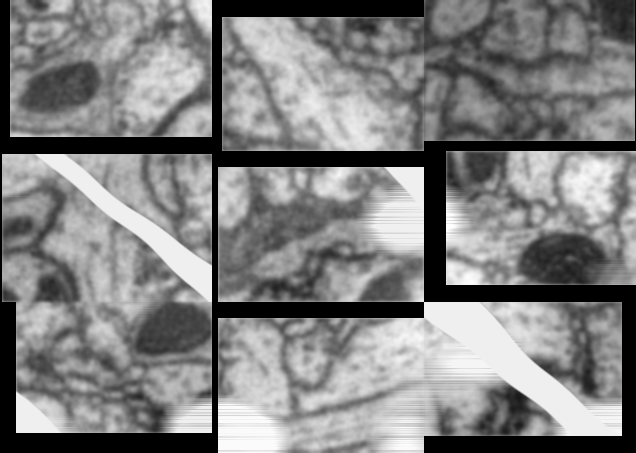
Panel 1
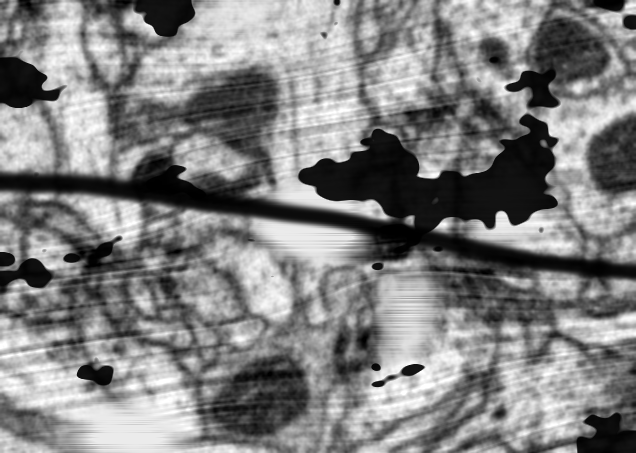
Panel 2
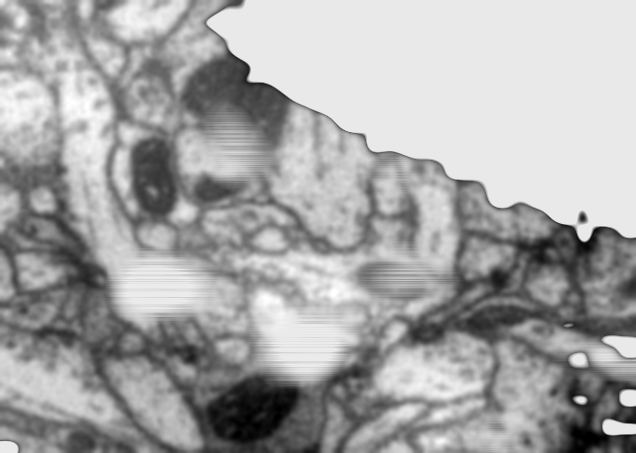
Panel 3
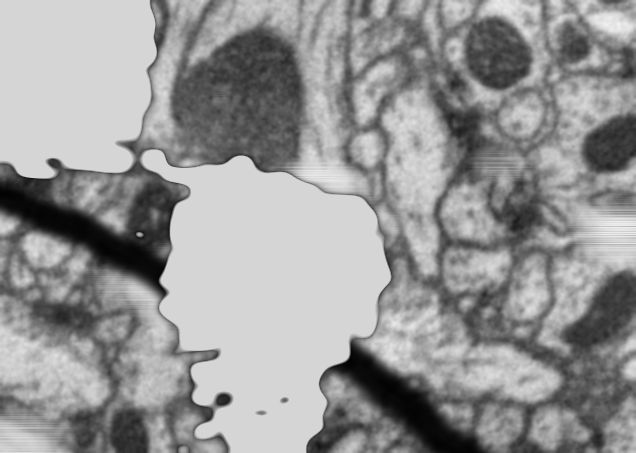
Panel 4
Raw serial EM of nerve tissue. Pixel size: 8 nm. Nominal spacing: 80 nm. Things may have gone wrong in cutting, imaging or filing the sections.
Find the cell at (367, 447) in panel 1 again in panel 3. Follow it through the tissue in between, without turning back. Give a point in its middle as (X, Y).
(142, 167)

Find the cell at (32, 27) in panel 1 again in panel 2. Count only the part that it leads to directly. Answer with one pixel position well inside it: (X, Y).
(243, 332)

